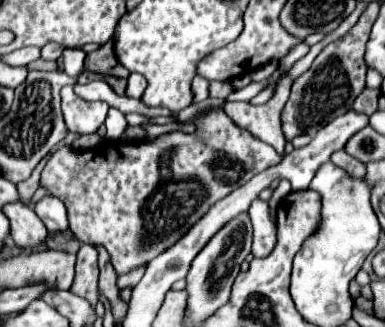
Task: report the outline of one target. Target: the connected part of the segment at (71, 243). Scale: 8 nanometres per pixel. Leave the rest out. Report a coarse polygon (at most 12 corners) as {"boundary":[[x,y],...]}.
{"boundary":[[69,229],[49,233],[51,249],[77,253],[81,241]]}

